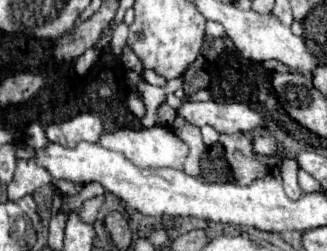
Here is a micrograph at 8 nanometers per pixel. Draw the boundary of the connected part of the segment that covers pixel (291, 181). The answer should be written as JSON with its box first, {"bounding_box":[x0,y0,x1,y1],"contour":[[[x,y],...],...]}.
{"bounding_box":[280,159,302,200],"contour":[[[294,159],[282,160],[282,166],[280,166],[280,176],[284,180],[284,190],[288,194],[290,200],[300,200],[302,198],[302,190],[298,188],[298,164]]]}

